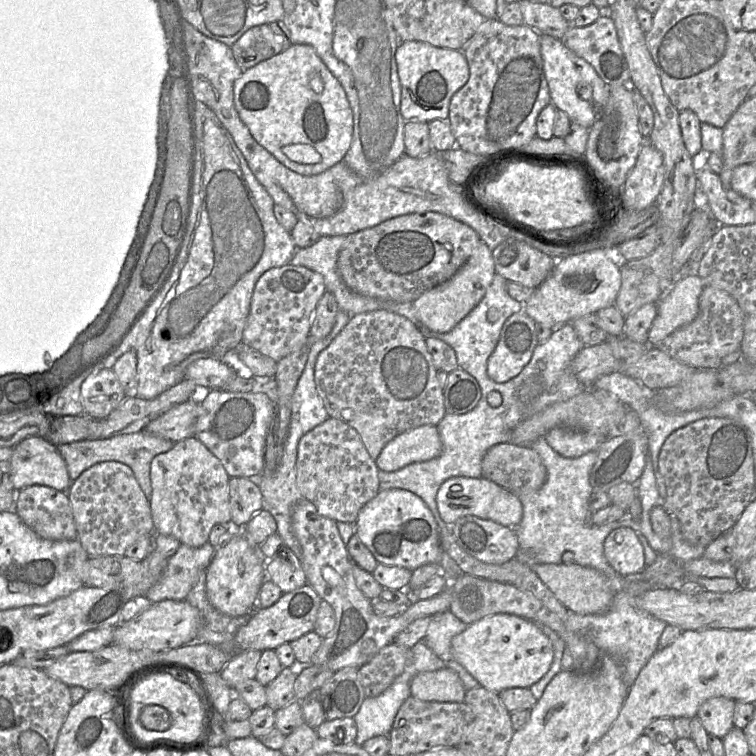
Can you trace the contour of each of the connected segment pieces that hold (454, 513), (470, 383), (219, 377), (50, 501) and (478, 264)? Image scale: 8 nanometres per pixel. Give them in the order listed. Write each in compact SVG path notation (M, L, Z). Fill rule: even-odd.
M451 477L447 479L438 489L436 503L441 519L449 526L452 526L461 517L474 515L490 519L506 527L515 528L523 515L522 504L516 494L484 477Z
M460 367L449 373L443 393L446 413L455 415L472 411L482 394L477 380Z
M200 359L188 366L185 379L208 389L225 389L237 376L238 372L223 360Z
M33 485L17 492L16 504L16 514L40 537L49 540L78 538L66 492Z
M480 242L466 263L449 280L424 292L412 302L417 317L433 332L451 331L481 301L495 274L492 250Z

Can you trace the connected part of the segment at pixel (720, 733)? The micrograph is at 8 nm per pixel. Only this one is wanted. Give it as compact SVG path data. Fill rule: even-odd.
M713 697L699 707L697 717L708 734L722 739L734 727L734 709L734 700Z

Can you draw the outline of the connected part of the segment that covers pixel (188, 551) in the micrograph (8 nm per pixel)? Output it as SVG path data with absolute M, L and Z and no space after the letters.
M207 541L200 547L181 544L177 552L167 560L165 569L160 579L147 591L146 596L152 603L163 600L184 600L197 583L200 573L208 568L216 548Z

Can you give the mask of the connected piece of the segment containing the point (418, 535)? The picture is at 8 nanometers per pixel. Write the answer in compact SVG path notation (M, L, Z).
M392 488L379 491L361 509L354 526L361 542L380 564L414 571L426 564L441 563L444 552L433 514L419 496L408 490Z

